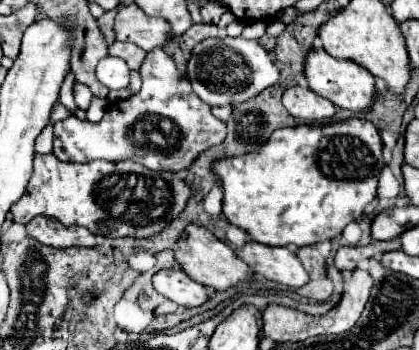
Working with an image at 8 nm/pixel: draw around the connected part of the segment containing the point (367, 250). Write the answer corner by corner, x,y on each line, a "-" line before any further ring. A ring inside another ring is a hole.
394,238
394,240
388,240
388,242
372,240
366,246
340,246
336,256
334,256
334,266
340,272
352,272
360,260
378,256
378,254
388,252
388,250
400,250
400,242

